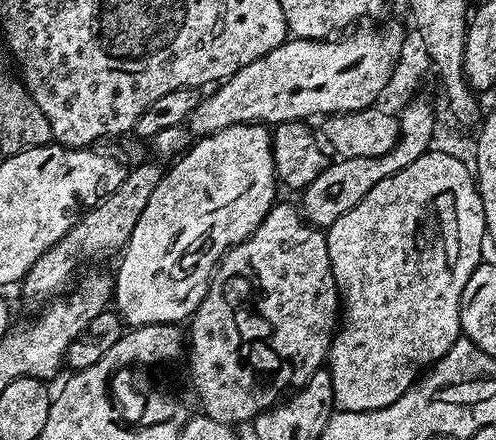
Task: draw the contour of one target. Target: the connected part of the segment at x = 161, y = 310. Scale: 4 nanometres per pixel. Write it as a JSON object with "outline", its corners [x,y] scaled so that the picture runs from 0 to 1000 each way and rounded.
{"outline":[[[534,280],[470,282],[389,323],[393,327],[353,368],[351,384],[337,389],[315,432],[306,432],[306,450],[298,450],[298,468],[290,468],[262,548],[244,575],[238,627],[228,630],[226,691],[256,739],[373,730],[415,675],[415,657],[448,584],[514,527],[554,461],[552,332],[546,293]]]}

